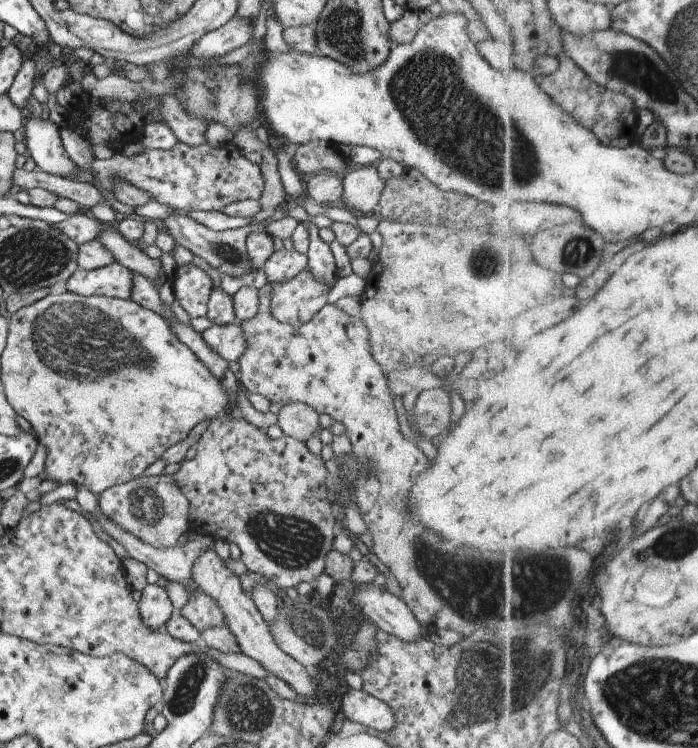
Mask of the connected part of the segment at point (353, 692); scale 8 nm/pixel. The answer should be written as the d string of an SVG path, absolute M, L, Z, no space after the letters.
M349 688L342 695L340 709L345 718L367 726L372 732L389 732L395 724L387 704L361 689Z

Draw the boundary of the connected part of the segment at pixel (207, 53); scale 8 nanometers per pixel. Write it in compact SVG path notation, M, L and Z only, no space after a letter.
M234 16L215 30L206 32L190 46L191 56L211 58L239 48L250 41L253 22L247 18Z

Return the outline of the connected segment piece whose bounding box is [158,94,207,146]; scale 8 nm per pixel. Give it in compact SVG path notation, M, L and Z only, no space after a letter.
M161 94L161 120L169 127L175 138L187 146L199 146L205 142L203 134L207 124L195 116L189 116L177 102L177 98L169 94Z

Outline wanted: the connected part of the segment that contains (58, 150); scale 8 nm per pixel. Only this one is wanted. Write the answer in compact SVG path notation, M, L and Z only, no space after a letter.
M28 118L24 120L23 127L24 145L26 146L26 154L34 162L36 168L44 173L57 175L66 179L75 181L75 172L77 166L67 156L61 140L59 139L59 127L49 119Z

